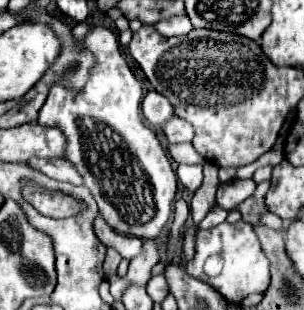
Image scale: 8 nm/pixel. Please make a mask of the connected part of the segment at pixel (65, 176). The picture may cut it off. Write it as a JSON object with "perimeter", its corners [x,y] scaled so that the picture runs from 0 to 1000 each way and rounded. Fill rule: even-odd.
{"perimeter":[[[105,510],[105,516],[92,516],[92,529],[125,542],[132,555],[145,555],[151,568],[164,568],[178,581],[230,587],[243,600],[270,594],[270,568],[257,561],[257,548],[243,548],[243,529],[211,510]]]}

